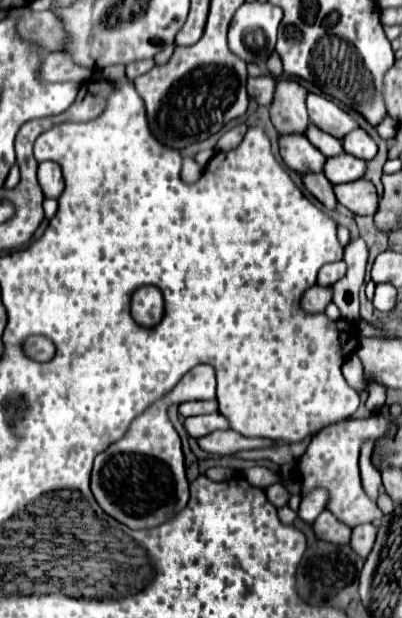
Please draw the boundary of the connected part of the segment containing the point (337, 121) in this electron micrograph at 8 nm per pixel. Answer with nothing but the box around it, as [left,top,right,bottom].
[307,93,357,139]

